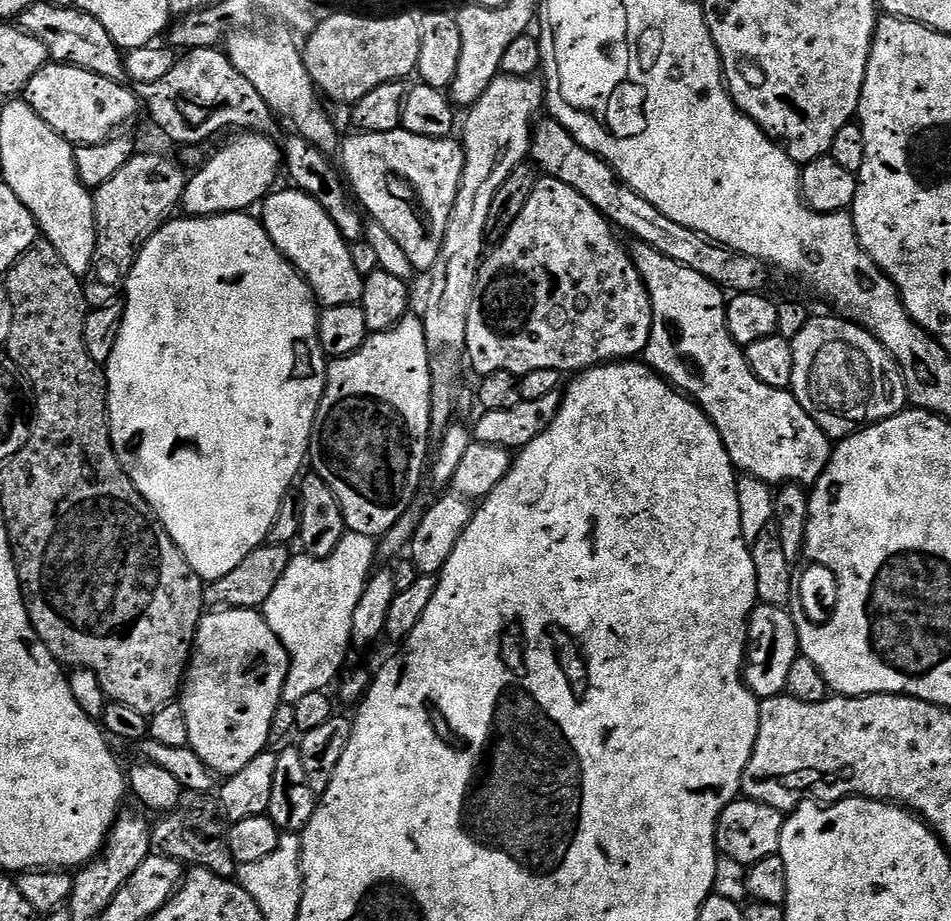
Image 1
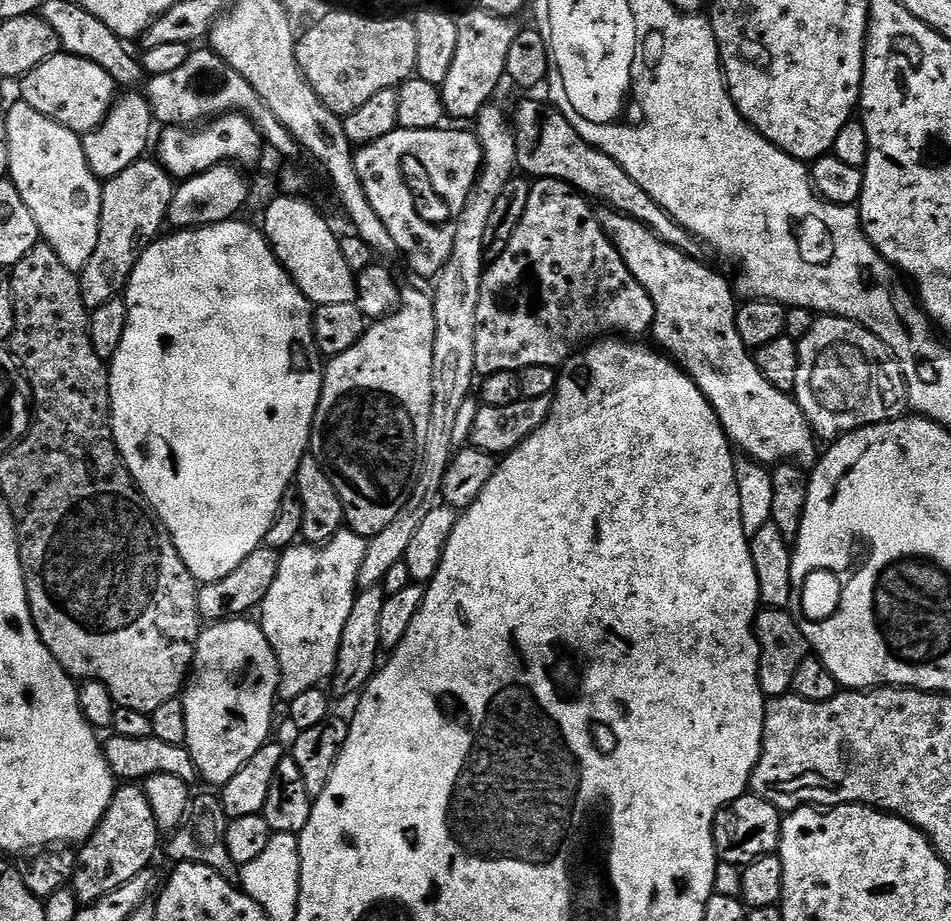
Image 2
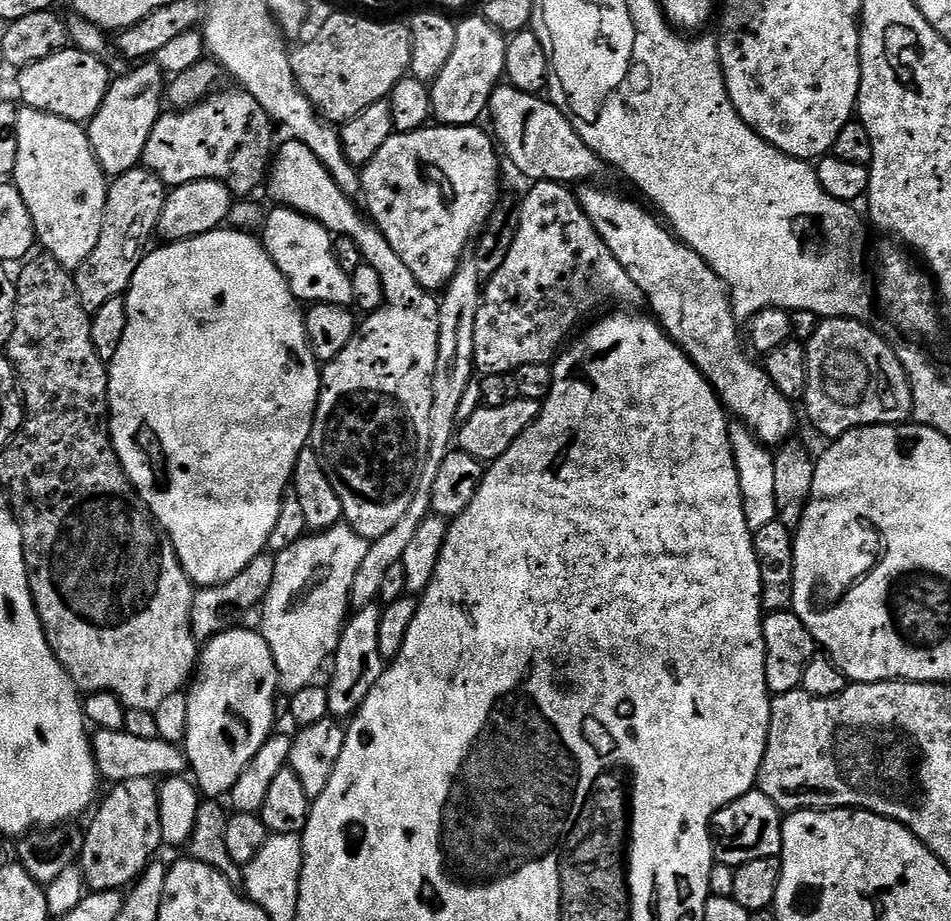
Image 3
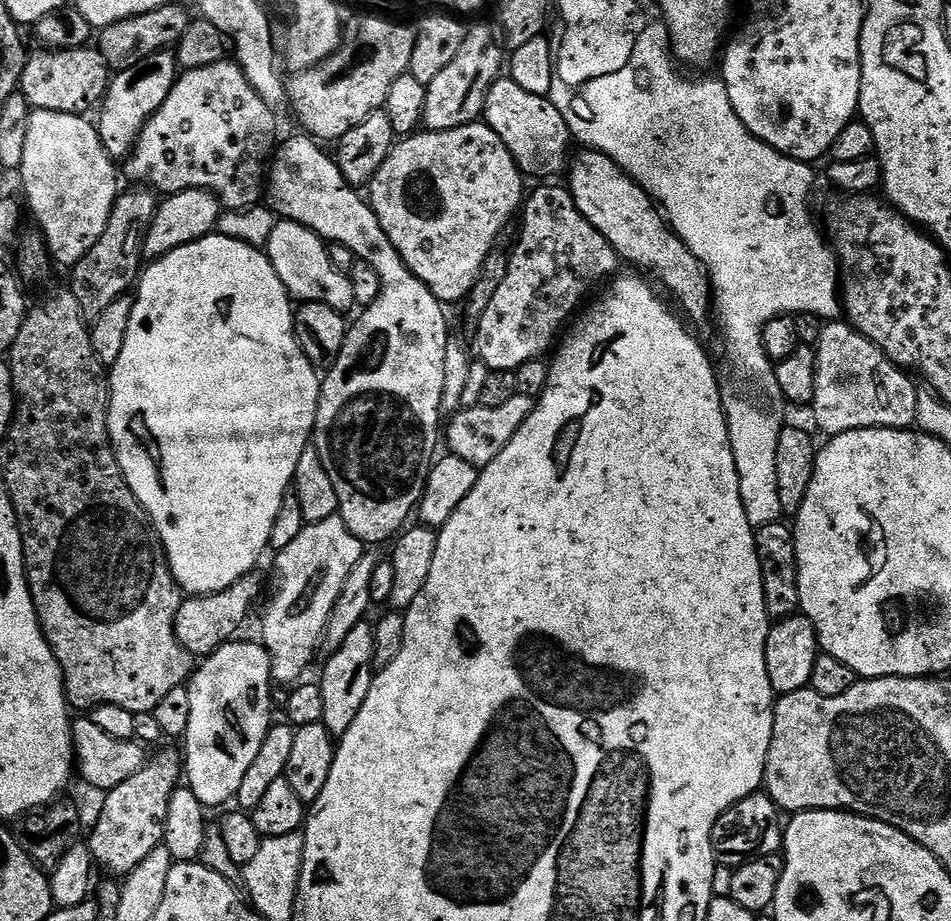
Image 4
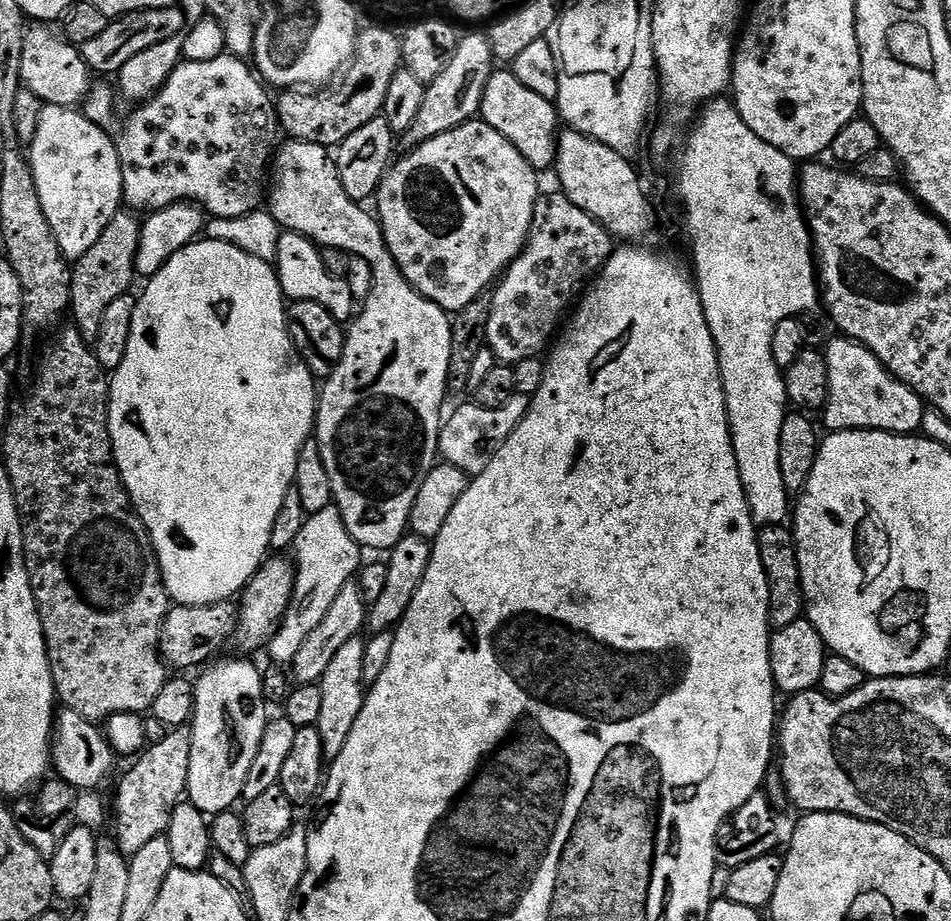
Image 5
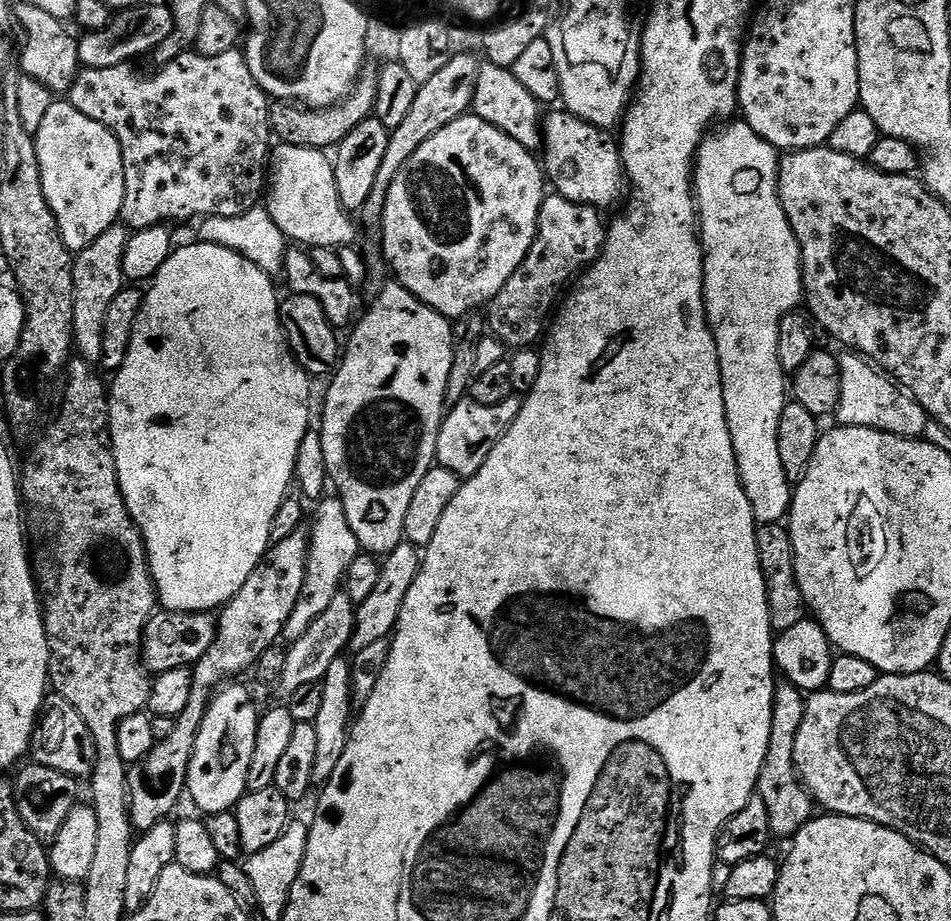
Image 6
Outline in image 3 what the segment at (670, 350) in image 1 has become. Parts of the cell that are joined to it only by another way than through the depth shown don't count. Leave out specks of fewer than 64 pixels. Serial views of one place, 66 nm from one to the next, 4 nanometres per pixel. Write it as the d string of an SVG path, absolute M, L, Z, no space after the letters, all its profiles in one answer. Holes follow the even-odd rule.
M596 186L579 189L580 205L591 218L602 242L610 246L610 254L614 254L622 270L630 274L646 304L648 300L656 323L692 359L694 366L698 366L725 409L735 419L737 416L740 419L737 421L750 429L761 444L779 446L793 439L795 432L792 431L796 428L793 401L772 385L757 361L755 364L751 360L753 357L742 343L741 329L740 332L736 329L738 321L732 313L732 298L722 278L718 278L710 265L673 235L643 203L635 204L608 188L592 187Z

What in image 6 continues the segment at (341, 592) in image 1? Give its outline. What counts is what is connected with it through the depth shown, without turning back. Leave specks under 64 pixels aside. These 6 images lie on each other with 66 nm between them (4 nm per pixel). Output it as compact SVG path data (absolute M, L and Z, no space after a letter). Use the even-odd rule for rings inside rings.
M339 498L328 499L319 501L320 513L317 514L312 528L310 527L306 582L302 586L298 606L294 606L294 614L290 614L284 627L283 639L288 642L302 638L302 634L310 630L318 614L322 614L322 610L326 610L326 606L334 602L334 598L341 592L342 585L345 583L349 562L362 552L358 538L354 538L354 530L350 530L350 522L346 522L346 510L342 502Z

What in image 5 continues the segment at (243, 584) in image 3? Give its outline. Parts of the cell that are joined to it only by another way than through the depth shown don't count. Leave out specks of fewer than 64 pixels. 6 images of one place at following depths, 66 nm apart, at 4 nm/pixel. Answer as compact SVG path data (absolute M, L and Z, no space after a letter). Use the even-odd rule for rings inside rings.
M223 600L206 606L176 604L169 607L160 631L164 663L173 669L196 667L199 669L201 666L207 665L213 657L220 654L215 654L215 652L222 651L224 643L227 640L229 643L235 637L237 619L238 608L232 600Z

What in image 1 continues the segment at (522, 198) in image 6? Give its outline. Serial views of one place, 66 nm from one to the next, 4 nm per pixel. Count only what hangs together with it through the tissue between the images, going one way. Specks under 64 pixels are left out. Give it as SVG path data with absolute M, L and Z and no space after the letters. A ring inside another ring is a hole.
M403 130L394 132L357 131L343 141L338 149L339 163L350 189L351 195L360 199L360 204L377 220L382 230L390 233L390 238L406 250L413 269L417 273L427 273L438 262L446 226L450 222L450 210L454 210L454 198L458 198L458 186L462 182L464 169L464 146L459 139L422 138Z

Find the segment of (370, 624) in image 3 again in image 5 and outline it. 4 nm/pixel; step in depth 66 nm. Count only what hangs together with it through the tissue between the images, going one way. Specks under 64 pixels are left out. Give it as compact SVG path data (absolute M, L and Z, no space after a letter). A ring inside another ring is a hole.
M360 636L350 638L334 654L330 666L326 666L326 674L318 681L322 690L322 711L316 723L318 734L322 734L322 750L325 761L331 762L342 754L342 746L346 746L346 738L350 730L354 730L354 722L358 722L358 714L362 714L366 685L364 682L364 663L366 662L366 643Z

